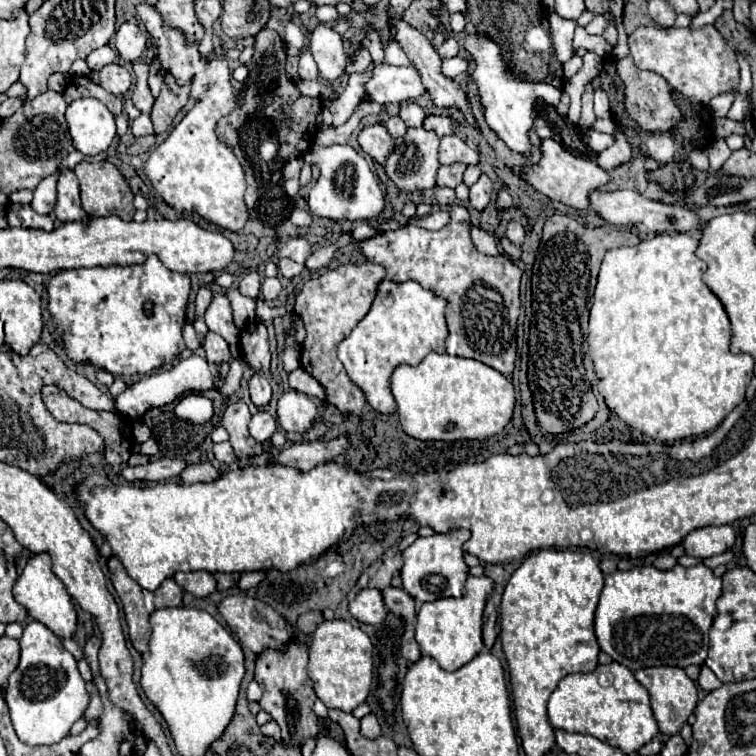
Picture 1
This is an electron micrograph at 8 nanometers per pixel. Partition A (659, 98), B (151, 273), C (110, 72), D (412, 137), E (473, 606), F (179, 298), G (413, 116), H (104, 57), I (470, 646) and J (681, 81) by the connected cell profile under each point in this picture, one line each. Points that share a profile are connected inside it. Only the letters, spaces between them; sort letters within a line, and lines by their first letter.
A
B F
C
D
E I
G
H
J

